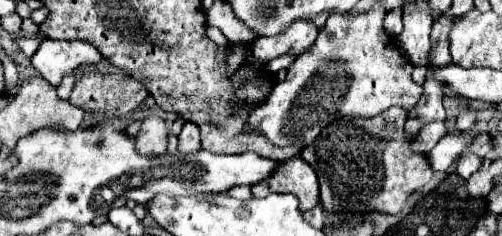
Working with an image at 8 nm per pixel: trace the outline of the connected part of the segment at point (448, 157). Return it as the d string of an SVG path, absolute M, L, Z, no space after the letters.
M462 131L458 134L449 134L443 136L434 149L430 151L428 159L430 159L430 165L434 171L448 171L460 157L460 153L472 143L476 135L470 133L470 131Z

